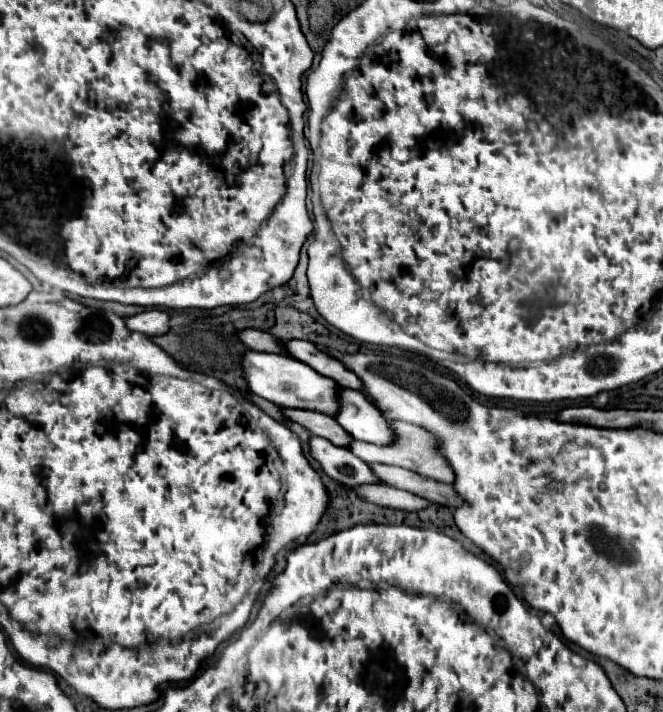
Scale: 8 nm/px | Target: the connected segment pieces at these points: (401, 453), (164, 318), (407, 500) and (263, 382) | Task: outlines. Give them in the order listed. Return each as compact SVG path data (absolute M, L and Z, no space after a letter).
M391 422L395 434L397 434L397 440L393 446L375 446L375 444L367 444L367 442L359 442L359 440L353 440L349 450L359 456L363 462L367 464L391 464L391 466L401 466L401 468L407 468L407 470L413 470L417 474L423 474L427 478L433 478L433 480L439 480L439 482L453 482L455 480L455 472L451 468L451 464L447 462L447 458L441 454L441 448L439 448L439 440L435 434L431 434L427 428L423 426L417 426L417 424L409 424L409 422Z
M145 310L137 316L127 318L127 328L147 336L161 336L169 330L169 316L163 310Z
M375 484L375 486L357 486L355 492L365 498L367 502L387 506L387 508L397 508L397 510L407 510L407 512L419 512L425 508L431 508L433 504L421 496L415 496L411 492L387 486L387 484Z
M247 352L243 358L245 378L253 394L281 406L281 408L299 408L313 410L325 416L335 416L339 412L339 384L331 382L331 378L323 378L319 372L311 370L303 362L295 362L291 356L283 354L267 354L267 352Z

